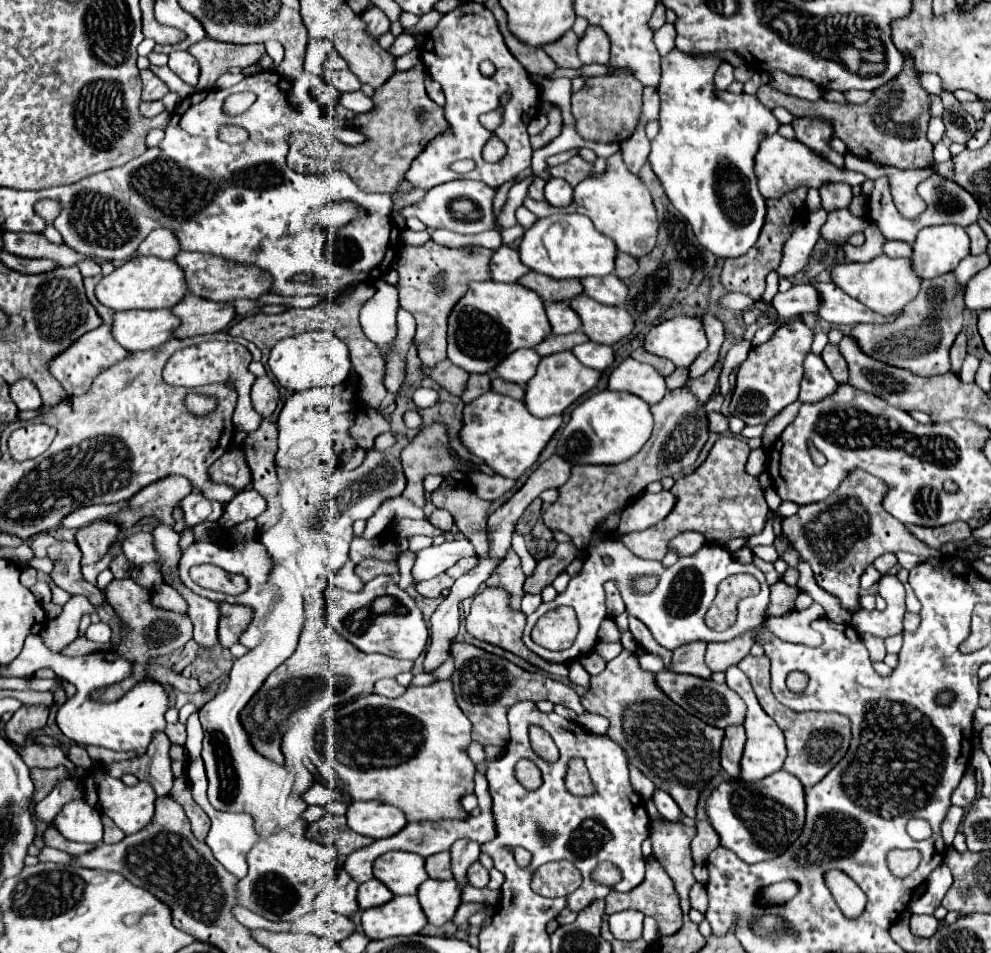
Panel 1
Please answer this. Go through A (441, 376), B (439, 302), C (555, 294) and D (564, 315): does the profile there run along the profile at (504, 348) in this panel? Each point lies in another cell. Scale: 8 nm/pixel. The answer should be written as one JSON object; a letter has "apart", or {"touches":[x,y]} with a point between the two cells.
{"A":{"touches":[458,365]},"B":{"touches":[452,310]},"C":{"touches":[533,290]},"D":{"touches":[548,318]}}

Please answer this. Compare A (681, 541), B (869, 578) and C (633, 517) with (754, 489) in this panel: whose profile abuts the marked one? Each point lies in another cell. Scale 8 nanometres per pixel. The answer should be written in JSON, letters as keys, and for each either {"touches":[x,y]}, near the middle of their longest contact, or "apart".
{"A":{"touches":[687,531]},"B":"apart","C":{"touches":[659,521]}}

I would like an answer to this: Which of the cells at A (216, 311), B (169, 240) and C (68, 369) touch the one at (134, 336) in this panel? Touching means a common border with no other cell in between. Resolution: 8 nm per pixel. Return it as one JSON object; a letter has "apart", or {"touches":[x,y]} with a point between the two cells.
{"A":{"touches":[179,320]},"B":"apart","C":{"touches":[116,339]}}

